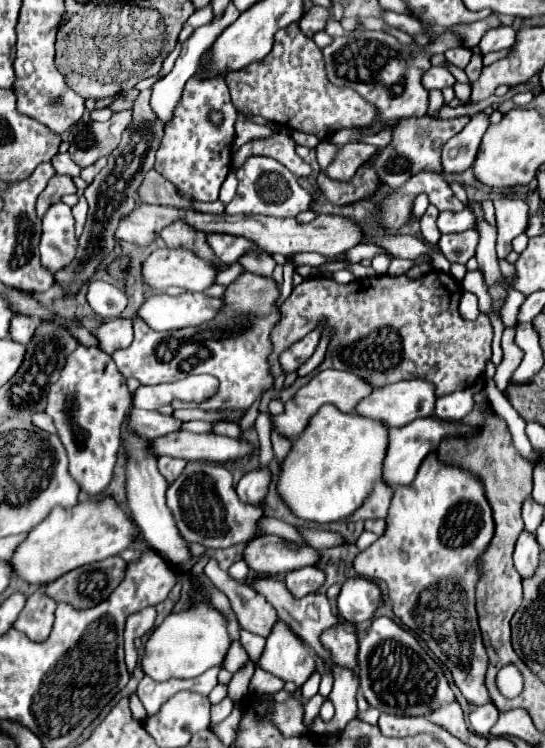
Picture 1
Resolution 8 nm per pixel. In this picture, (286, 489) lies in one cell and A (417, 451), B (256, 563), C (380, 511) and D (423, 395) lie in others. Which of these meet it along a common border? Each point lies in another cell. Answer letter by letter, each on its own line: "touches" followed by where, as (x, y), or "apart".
A: touches (384, 454)
B: apart
C: touches (364, 499)
D: touches (371, 419)

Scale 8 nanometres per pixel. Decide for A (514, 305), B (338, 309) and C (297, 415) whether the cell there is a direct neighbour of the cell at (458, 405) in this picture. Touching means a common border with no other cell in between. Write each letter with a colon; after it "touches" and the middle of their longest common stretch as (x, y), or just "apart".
A: apart
B: touches (453, 392)
C: apart

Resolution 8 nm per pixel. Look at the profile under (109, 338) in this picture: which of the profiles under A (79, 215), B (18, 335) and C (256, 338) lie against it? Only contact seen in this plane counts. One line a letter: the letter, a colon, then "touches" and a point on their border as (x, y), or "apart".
A: apart
B: apart
C: touches (131, 342)

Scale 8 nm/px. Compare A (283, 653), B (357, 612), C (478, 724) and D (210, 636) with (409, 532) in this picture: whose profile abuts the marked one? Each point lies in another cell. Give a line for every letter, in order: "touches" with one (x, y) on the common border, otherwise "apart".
A: apart
B: touches (368, 578)
C: touches (481, 705)
D: apart

